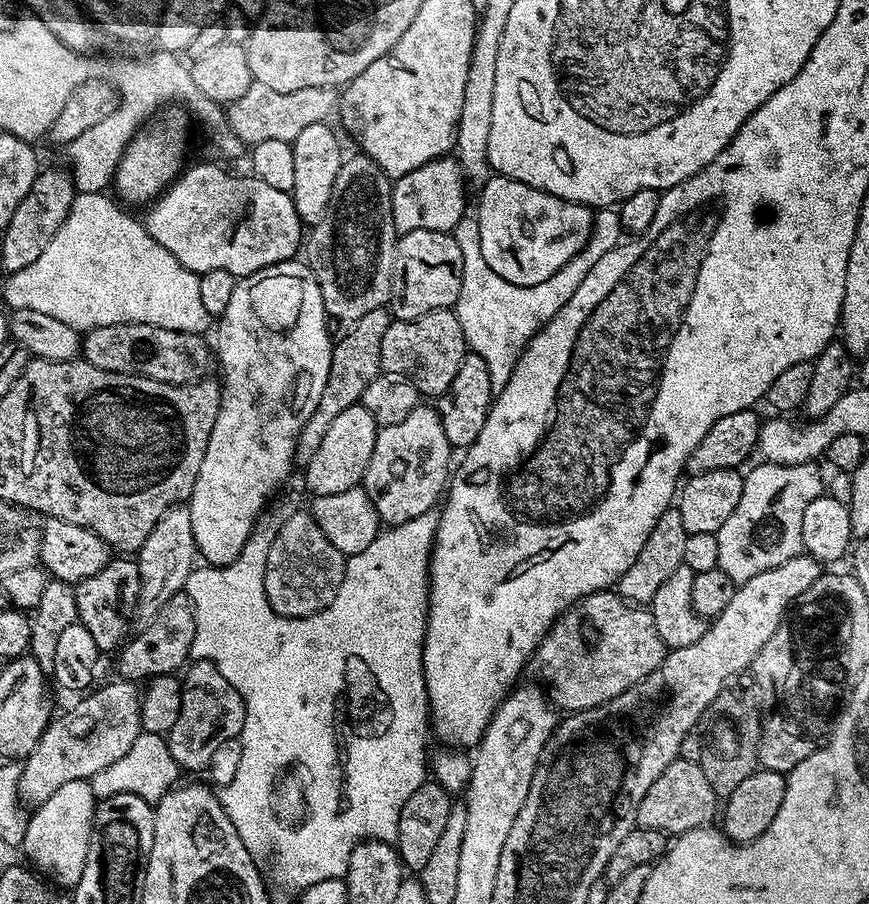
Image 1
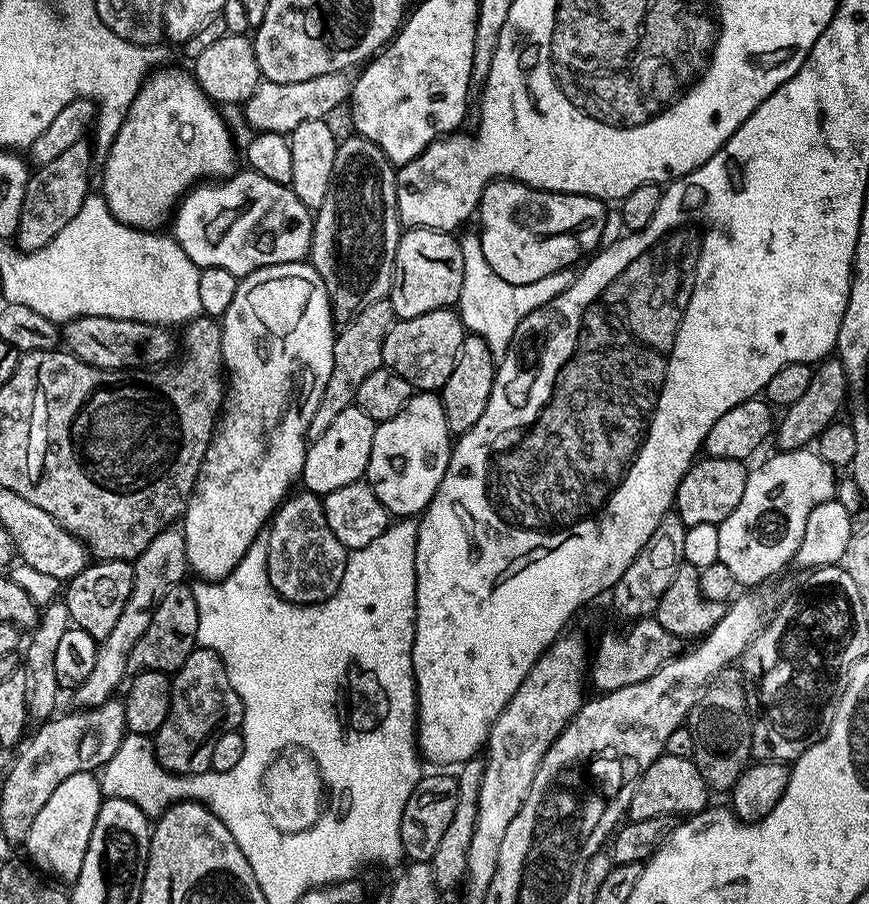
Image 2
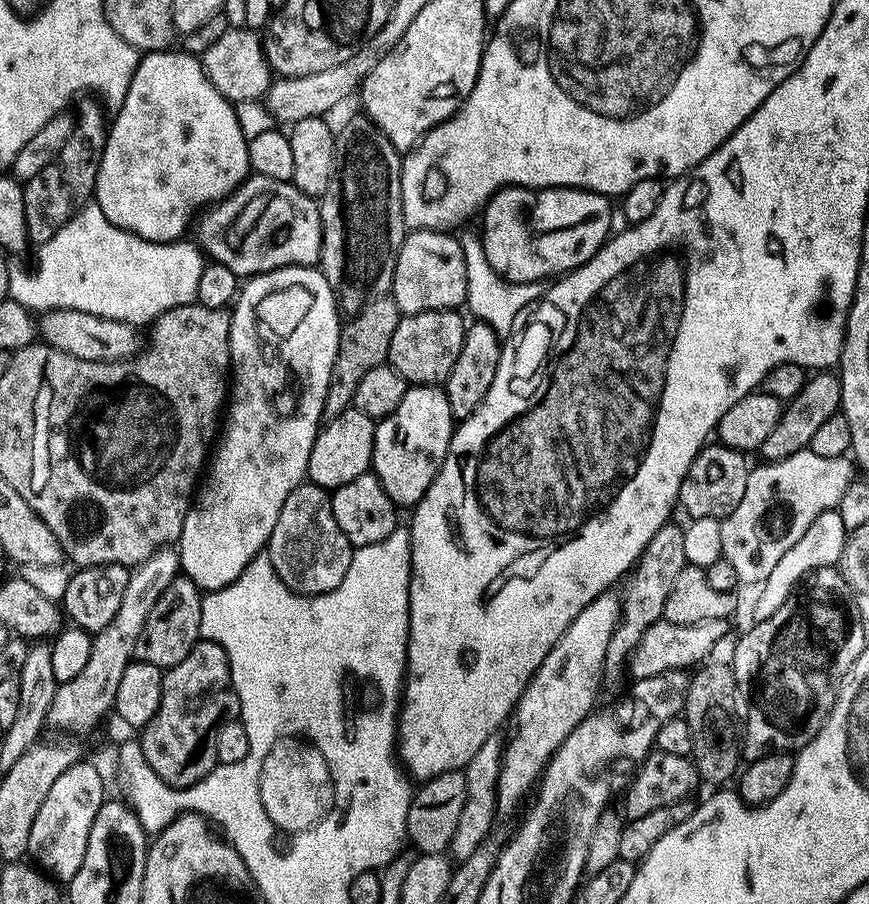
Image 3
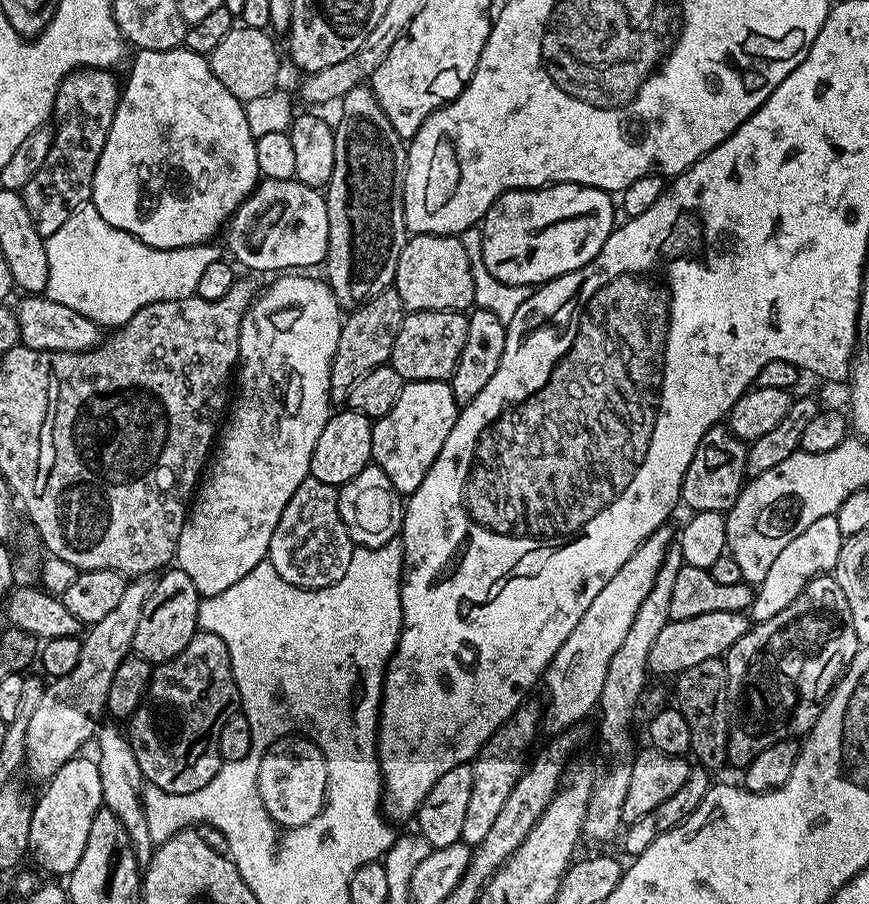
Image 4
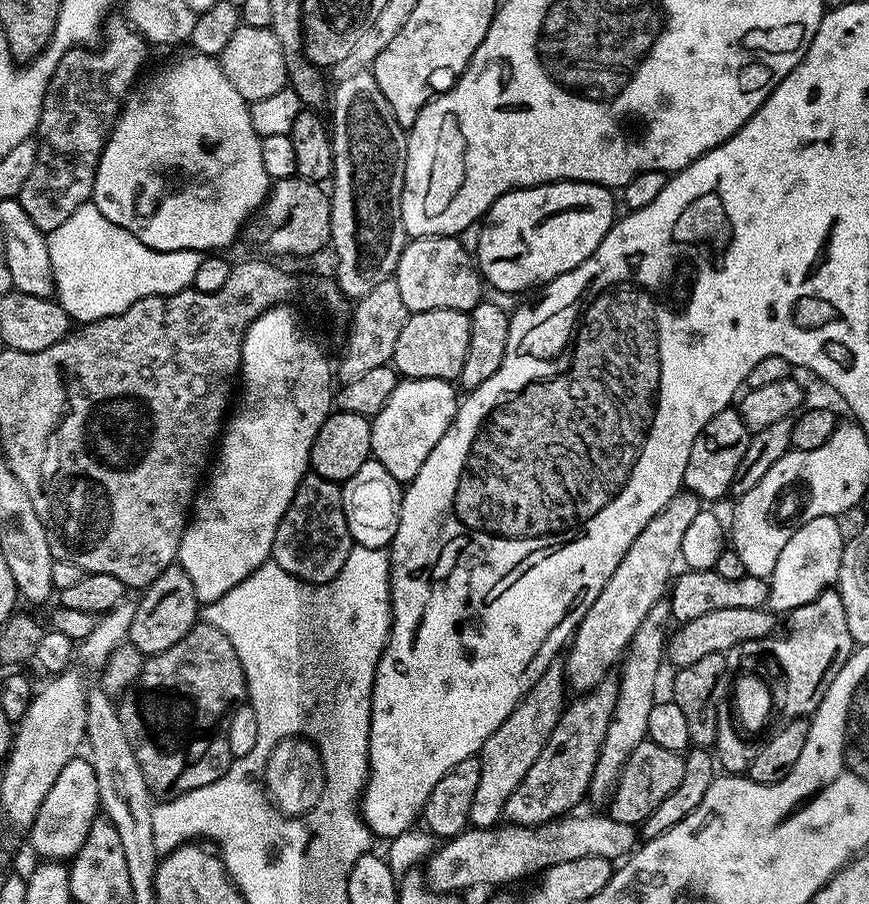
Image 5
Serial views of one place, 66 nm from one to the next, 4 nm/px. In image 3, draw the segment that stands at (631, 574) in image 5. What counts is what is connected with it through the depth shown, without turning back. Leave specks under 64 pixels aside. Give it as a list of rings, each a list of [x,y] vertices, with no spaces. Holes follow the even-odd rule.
[[[615,591],[603,592],[554,642],[550,654],[542,658],[542,666],[528,679],[526,690],[514,709],[512,737],[507,737],[504,757],[496,783],[496,811],[508,816],[520,804],[520,799],[539,781],[548,761],[566,742],[566,738],[597,707],[596,695],[602,689],[606,646],[620,621],[621,597]],[[516,720],[516,725],[515,724]]]

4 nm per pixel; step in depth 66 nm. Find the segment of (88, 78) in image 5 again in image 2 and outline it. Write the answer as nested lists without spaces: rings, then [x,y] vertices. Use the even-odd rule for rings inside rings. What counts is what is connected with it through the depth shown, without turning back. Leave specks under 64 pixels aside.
[[[87,139],[74,142],[54,162],[39,165],[29,175],[26,186],[26,198],[22,198],[22,214],[18,218],[18,230],[14,243],[21,252],[42,250],[82,210],[82,202],[90,194],[88,183],[92,180],[92,152],[94,148]]]

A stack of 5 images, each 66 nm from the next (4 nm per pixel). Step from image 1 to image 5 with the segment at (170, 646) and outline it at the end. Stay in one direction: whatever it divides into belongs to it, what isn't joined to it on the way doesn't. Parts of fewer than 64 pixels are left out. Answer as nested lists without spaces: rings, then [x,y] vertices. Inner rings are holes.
[[[178,566],[162,570],[162,574],[158,574],[158,578],[143,589],[141,596],[144,597],[135,601],[134,622],[130,622],[127,643],[133,644],[145,658],[162,654],[162,650],[170,650],[174,642],[182,642],[202,612],[200,599],[194,594],[194,582],[190,582]]]

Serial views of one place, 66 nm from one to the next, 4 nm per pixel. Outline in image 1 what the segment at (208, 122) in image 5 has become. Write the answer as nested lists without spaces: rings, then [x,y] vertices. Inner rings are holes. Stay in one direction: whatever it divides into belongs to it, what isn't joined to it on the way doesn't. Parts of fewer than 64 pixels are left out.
[[[183,111],[181,112],[168,112],[165,116],[162,116],[163,114],[157,115],[151,123],[140,128],[126,146],[121,161],[118,162],[114,179],[114,189],[116,188],[117,192],[115,195],[125,205],[147,206],[151,204],[157,196],[163,194],[164,189],[180,175],[185,167],[184,150],[186,144],[181,128],[187,124],[189,117]]]

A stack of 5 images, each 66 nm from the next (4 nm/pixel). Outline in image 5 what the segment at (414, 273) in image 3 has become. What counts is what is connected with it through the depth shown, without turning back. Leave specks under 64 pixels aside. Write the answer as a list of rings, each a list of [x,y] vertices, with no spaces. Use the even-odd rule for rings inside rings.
[[[426,236],[405,243],[394,278],[409,313],[426,310],[458,310],[471,314],[482,299],[482,277],[473,253],[467,252],[455,236]]]

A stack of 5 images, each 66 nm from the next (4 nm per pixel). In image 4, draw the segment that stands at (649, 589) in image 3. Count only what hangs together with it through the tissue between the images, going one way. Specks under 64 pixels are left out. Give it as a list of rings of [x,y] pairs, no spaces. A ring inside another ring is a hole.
[[[673,542],[668,545],[668,553],[654,578],[654,586],[650,586],[650,594],[642,598],[642,606],[638,606],[638,614],[634,614],[634,622],[622,641],[622,646],[610,658],[610,666],[606,670],[606,686],[602,686],[602,694],[598,705],[600,716],[600,740],[604,748],[612,756],[631,757],[632,748],[632,719],[636,716],[636,707],[640,700],[645,699],[646,689],[649,687],[650,673],[648,659],[650,658],[650,646],[654,646],[658,633],[662,626],[666,626],[670,620],[670,598],[674,591],[674,582],[678,578],[678,570],[685,566],[680,553],[679,543]]]

